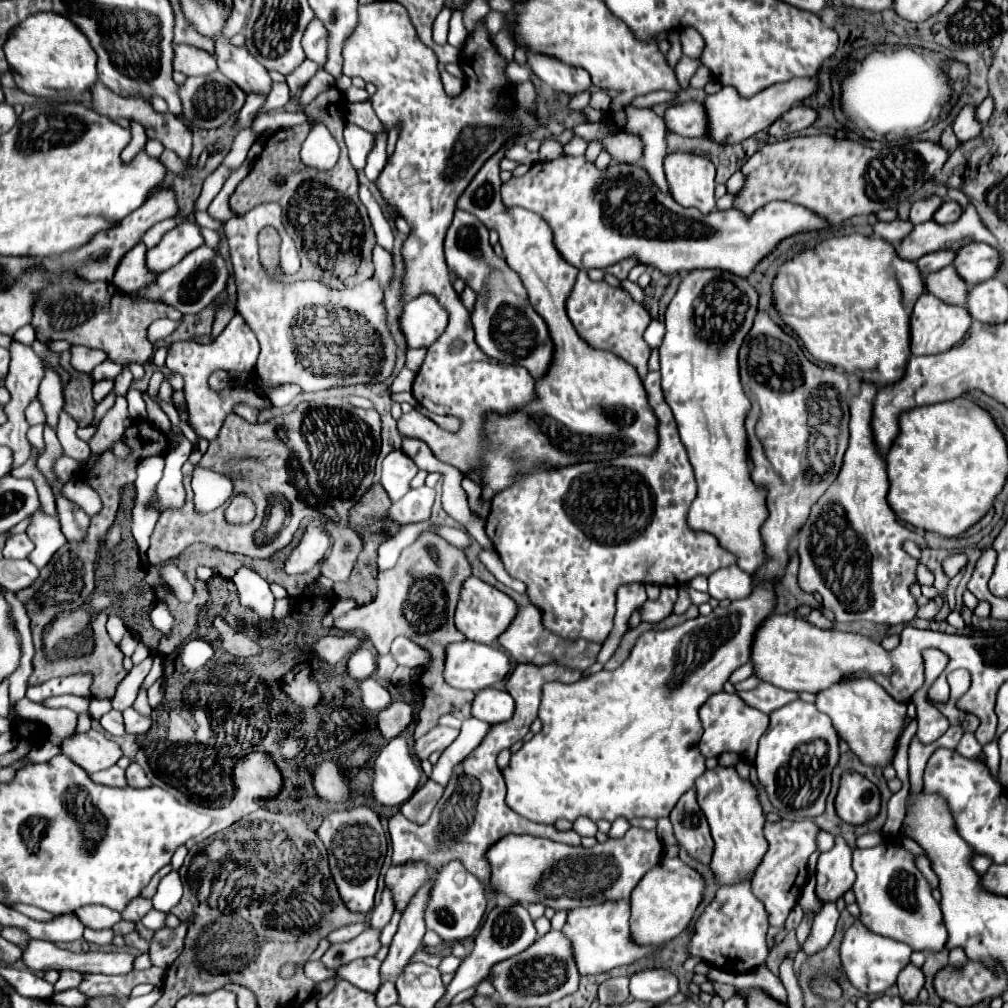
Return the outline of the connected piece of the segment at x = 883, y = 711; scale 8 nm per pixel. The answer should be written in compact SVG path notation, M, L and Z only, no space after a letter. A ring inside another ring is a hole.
M853 678L827 688L817 694L819 712L833 720L835 730L847 740L851 752L865 766L885 768L893 762L897 750L897 738L905 726L905 704L893 700L877 682L869 678Z

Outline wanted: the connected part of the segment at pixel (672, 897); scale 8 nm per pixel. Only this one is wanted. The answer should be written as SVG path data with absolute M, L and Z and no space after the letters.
M665 858L649 870L631 892L631 940L639 946L661 946L681 934L703 896L703 878L679 858Z

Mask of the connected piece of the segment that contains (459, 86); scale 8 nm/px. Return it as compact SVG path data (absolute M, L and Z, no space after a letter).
M441 72L441 80L443 80L445 92L447 92L449 96L459 96L463 88L465 88L465 82L459 80L459 78L455 78L455 76L451 76L449 72Z

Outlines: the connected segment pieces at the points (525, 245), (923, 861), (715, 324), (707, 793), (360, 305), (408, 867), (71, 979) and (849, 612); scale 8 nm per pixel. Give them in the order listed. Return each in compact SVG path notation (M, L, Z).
M495 152L485 164L483 168L477 172L477 176L473 178L473 182L467 186L467 190L463 192L463 196L457 202L457 208L471 212L473 216L477 216L489 230L495 228L499 232L499 242L503 246L503 256L507 260L507 264L521 276L531 306L545 318L553 344L555 344L555 360L549 368L549 372L537 380L537 400L527 404L525 410L517 412L515 416L493 416L487 422L487 434L491 440L491 448L483 454L483 476L485 476L485 486L483 490L487 494L495 494L497 490L505 488L507 484L511 484L511 480L515 478L515 468L513 468L513 460L517 460L517 466L521 466L523 472L529 472L533 468L533 464L537 464L539 460L559 468L559 466L567 466L567 464L575 464L575 462L589 462L589 460L597 460L597 458L617 458L617 456L637 456L637 454L653 454L657 450L659 444L659 434L657 434L657 416L653 412L653 408L649 406L647 400L647 392L645 386L637 374L637 370L621 360L619 356L605 352L605 350L595 350L591 348L587 342L583 342L575 328L569 326L569 318L565 316L565 300L573 288L575 276L577 276L577 268L569 266L567 260L561 258L561 252L555 248L553 242L553 232L549 228L549 224L545 224L545 220L541 220L541 216L529 212L529 210L507 210L501 202L499 196L499 188L501 188L501 162L503 154Z
M916 856L915 863L919 871L925 876L927 881L931 884L932 888L939 888L939 879L936 873L932 870L931 863L929 859L925 856Z
M691 270L665 310L667 332L659 348L663 394L677 420L699 488L687 524L717 536L723 548L737 554L737 566L749 574L765 560L759 528L767 510L765 492L751 482L747 464L745 414L751 402L739 382L737 352L753 326L757 304L759 294L745 278L723 270Z
M717 766L697 778L695 790L699 808L703 810L711 826L711 836L715 840L715 856L711 860L715 882L719 886L729 886L741 884L741 880L753 880L757 864L761 864L761 858L765 856L769 846L763 836L765 816L757 800L755 786L747 780L741 780L735 768Z
M277 202L259 204L243 216L235 216L225 224L225 240L231 248L231 264L233 278L237 282L237 312L245 318L245 322L255 332L261 354L255 366L255 374L261 380L261 388L271 384L293 382L305 390L321 390L335 384L357 384L357 382L381 382L391 376L395 364L395 344L385 328L385 308L383 308L383 292L377 280L367 280L349 290L333 290L321 282L305 280L295 284L283 284L265 274L259 264L259 244L257 234L261 228L273 226L281 234L281 270L285 274L293 274L299 270L299 254L295 242L287 236L285 226L281 222L281 206Z
M403 864L391 866L385 876L385 884L393 896L395 910L405 912L405 904L413 898L413 892L421 888L421 882L427 880L425 864Z
M61 970L59 980L55 982L55 990L65 990L65 988L77 988L81 982L81 972L75 970Z
M861 384L859 396L851 400L851 440L849 448L843 458L843 468L837 476L837 482L819 498L813 506L809 520L797 534L799 542L799 586L805 592L819 592L823 596L823 606L835 614L837 622L855 622L855 620L869 620L879 624L909 624L917 614L917 600L911 594L911 586L917 582L917 560L913 560L907 552L903 552L901 544L905 540L913 540L919 546L925 546L925 538L915 534L913 530L901 526L887 504L889 480L885 460L873 448L873 434L871 434L871 404L875 398L877 388L873 384Z

